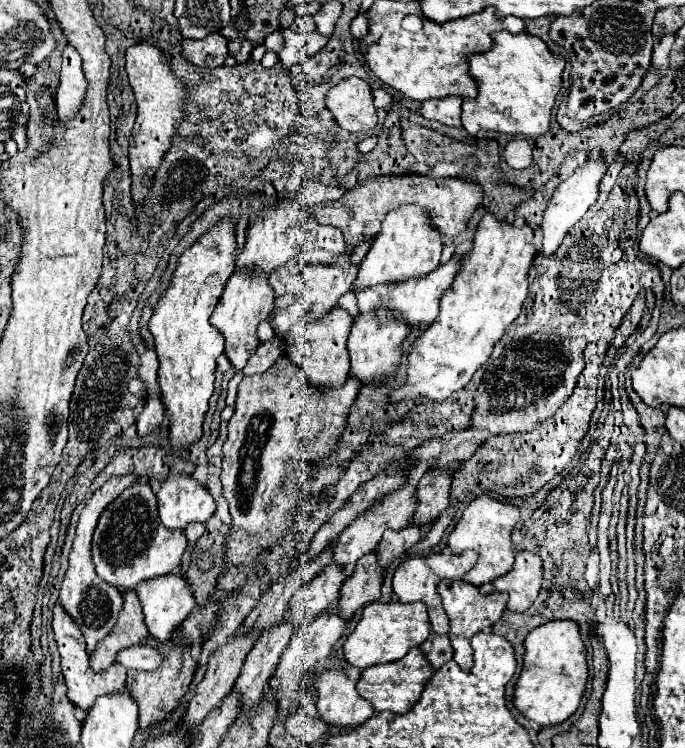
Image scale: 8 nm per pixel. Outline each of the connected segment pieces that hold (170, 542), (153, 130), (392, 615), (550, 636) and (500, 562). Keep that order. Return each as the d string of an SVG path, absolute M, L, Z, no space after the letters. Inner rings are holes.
M140 477L102 511L94 529L90 553L96 573L106 583L134 591L144 579L176 571L186 547L188 539L184 531L170 531L162 525L156 509L156 495L152 493L148 479Z
M136 43L126 53L126 73L128 81L134 89L136 103L138 103L138 117L136 125L130 135L130 169L134 185L146 185L152 179L152 173L160 167L164 153L172 141L172 133L176 133L174 125L182 117L182 105L186 99L186 85L174 77L164 53L150 43Z
M368 603L362 611L362 619L356 629L344 643L344 659L358 667L366 669L380 663L392 663L402 659L412 647L420 647L430 635L430 619L426 605L416 603Z
M550 621L524 639L524 667L514 687L514 707L540 727L560 725L570 719L584 697L588 679L586 645L574 621Z
M488 495L476 497L462 513L460 521L456 523L454 531L448 537L448 547L452 553L464 553L466 549L474 549L478 553L478 563L472 567L470 573L464 575L464 581L480 587L482 583L494 581L496 577L502 577L512 569L514 563L514 549L512 549L512 539L510 533L514 525L520 519L520 509L512 507L508 503L490 499Z

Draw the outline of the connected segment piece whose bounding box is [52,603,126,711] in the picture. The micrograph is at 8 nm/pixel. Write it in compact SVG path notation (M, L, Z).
M56 603L52 607L52 631L54 631L54 641L58 645L58 653L60 653L60 665L62 665L62 673L64 673L64 683L68 687L68 699L76 705L82 707L84 711L88 711L92 707L92 701L98 695L104 693L112 693L112 691L124 691L126 685L126 669L122 665L112 665L104 671L92 671L92 667L88 665L88 653L86 653L86 643L84 643L84 635L80 633L80 629L76 627L76 623L72 621L72 617L62 609L60 603Z

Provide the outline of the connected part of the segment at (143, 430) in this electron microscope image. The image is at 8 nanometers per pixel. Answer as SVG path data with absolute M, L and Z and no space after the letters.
M154 395L150 399L146 399L142 413L138 415L136 427L138 427L138 435L146 435L154 429L158 429L164 421L164 405L160 401L160 395Z

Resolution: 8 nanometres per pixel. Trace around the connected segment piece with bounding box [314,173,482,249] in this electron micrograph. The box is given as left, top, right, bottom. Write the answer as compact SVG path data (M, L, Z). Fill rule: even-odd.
M378 175L358 181L352 189L344 193L338 201L328 201L324 205L316 205L314 219L322 225L338 227L344 235L346 247L354 247L362 239L374 241L374 235L380 231L380 221L388 211L396 209L396 205L416 203L426 207L432 213L432 223L444 237L456 237L466 229L472 213L482 205L482 187L474 181L460 177L426 177L426 175Z

